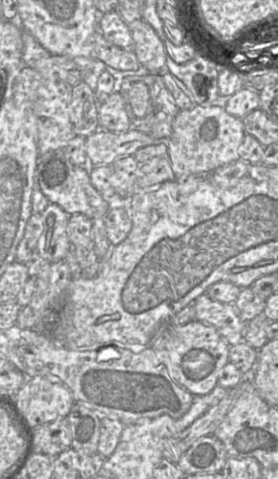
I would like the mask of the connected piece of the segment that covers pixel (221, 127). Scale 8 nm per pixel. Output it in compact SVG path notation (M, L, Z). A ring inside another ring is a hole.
M196 105L191 109L180 110L166 140L168 159L175 177L208 173L239 160L239 148L245 134L242 119L230 115L222 106Z

